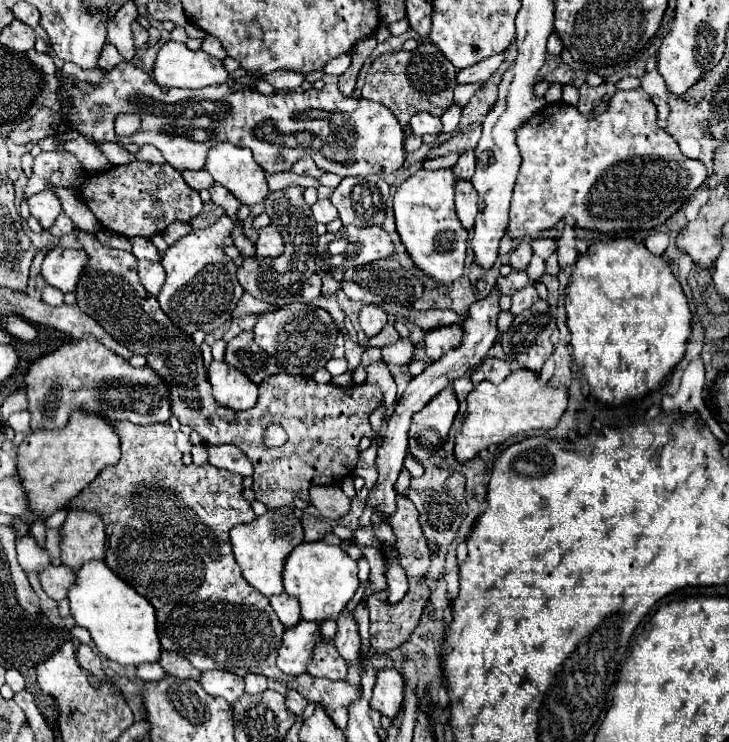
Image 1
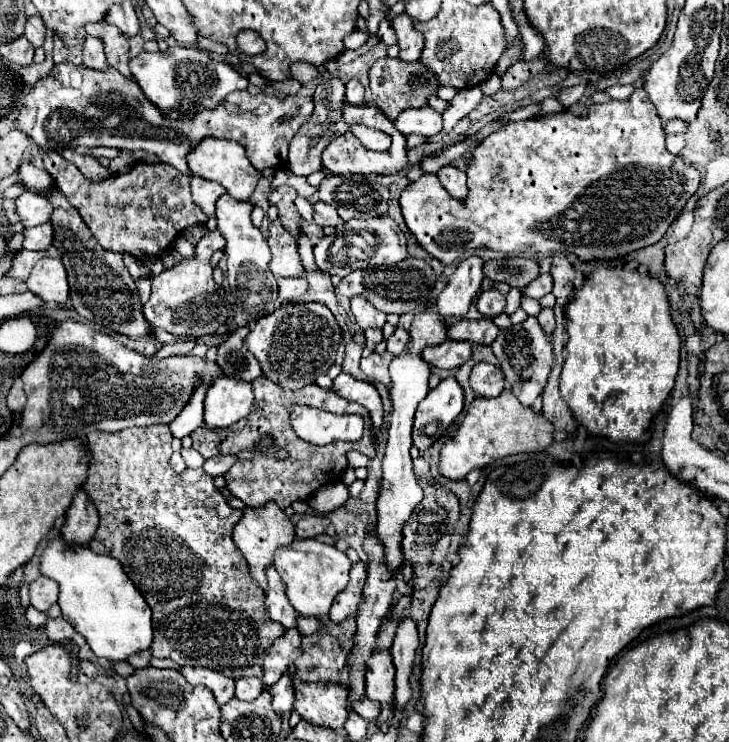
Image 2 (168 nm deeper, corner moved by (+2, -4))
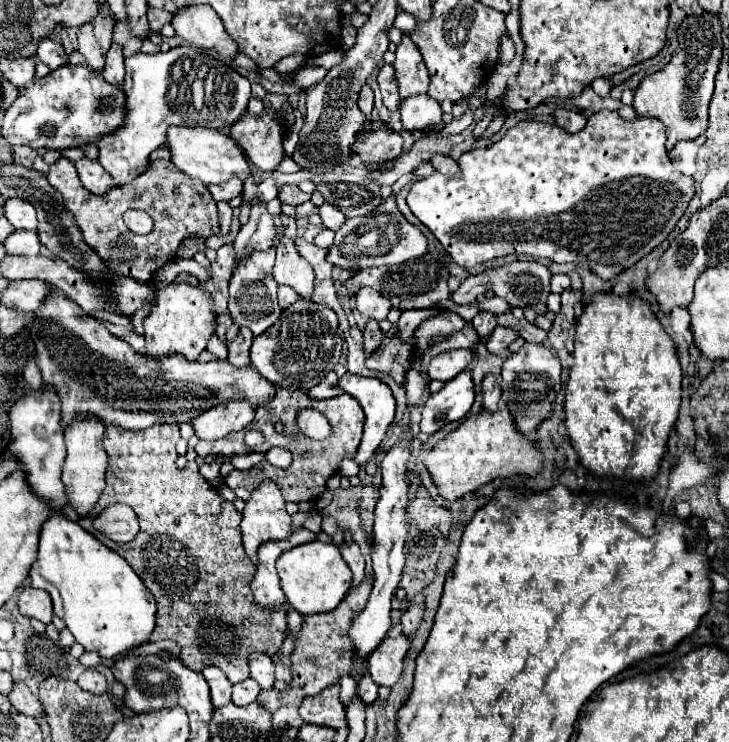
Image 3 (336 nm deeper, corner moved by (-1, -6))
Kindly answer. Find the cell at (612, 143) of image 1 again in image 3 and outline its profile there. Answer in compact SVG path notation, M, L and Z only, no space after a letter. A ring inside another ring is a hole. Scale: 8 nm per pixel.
M610 109L592 113L586 121L586 127L580 129L578 133L568 133L552 123L524 121L524 123L518 123L516 127L508 129L508 133L498 143L464 153L458 159L458 165L462 169L462 173L458 177L446 177L446 175L434 173L430 177L424 177L424 179L412 183L406 201L408 201L410 211L434 233L434 237L442 243L442 247L448 251L448 255L458 265L462 265L466 269L472 269L474 265L480 265L484 261L500 259L500 257L514 253L514 255L530 255L534 259L552 259L556 263L578 263L578 261L584 261L590 265L600 263L600 279L606 281L606 279L616 277L620 271L632 267L636 261L646 257L654 247L658 247L672 233L678 219L684 215L690 199L694 197L694 191L696 191L694 179L688 175L682 175L674 167L674 161L668 157L668 151L664 147L664 143L666 143L664 131L666 129L664 129L662 121L658 121L656 117L636 117L632 121L626 121L618 115L618 111L610 111Z

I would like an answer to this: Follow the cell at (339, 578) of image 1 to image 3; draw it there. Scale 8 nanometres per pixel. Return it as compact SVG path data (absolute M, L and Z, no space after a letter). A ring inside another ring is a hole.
M318 539L282 553L282 557L278 557L276 561L276 569L288 603L292 605L292 609L296 609L302 615L328 613L330 609L336 609L338 603L348 593L350 581L352 581L350 567L342 559L340 549L332 543L328 545Z

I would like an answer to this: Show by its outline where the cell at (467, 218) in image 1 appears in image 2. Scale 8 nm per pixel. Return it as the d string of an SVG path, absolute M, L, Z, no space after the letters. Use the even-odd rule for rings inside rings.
M445 165L445 167L441 167L441 169L437 171L437 177L439 177L441 185L443 185L453 197L463 199L463 197L467 195L467 185L465 185L467 175L465 175L465 171L461 171L461 169L453 167L453 165Z

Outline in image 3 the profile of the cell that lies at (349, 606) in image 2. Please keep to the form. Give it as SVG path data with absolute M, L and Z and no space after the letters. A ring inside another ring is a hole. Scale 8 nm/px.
M350 543L348 547L340 547L340 551L342 551L344 561L348 563L348 567L354 573L354 579L352 579L352 589L354 589L364 581L364 557L362 557L358 545L354 545L354 543Z

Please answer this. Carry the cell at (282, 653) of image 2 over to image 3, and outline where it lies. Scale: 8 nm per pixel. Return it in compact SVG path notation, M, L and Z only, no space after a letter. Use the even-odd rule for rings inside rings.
M252 653L250 655L250 677L256 679L262 689L272 687L274 671L276 671L276 663L274 663L272 655L266 655L266 653Z

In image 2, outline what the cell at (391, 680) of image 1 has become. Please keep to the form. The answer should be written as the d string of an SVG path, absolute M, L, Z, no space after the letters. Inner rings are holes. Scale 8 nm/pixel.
M389 649L373 653L367 659L365 671L365 695L379 703L391 703L395 693L395 667L391 663Z

